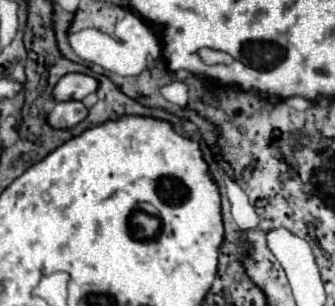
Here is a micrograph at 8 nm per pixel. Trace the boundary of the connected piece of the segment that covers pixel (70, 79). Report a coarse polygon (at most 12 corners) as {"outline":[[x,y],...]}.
{"outline":[[69,73],[53,89],[55,101],[81,101],[97,81]]}

